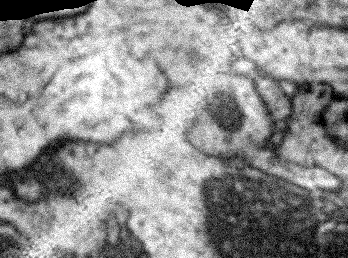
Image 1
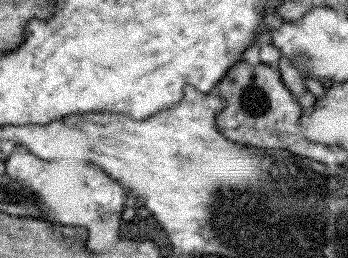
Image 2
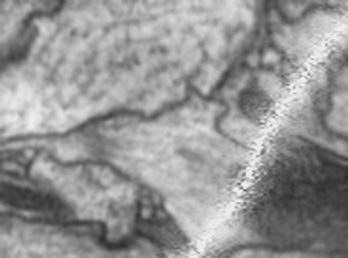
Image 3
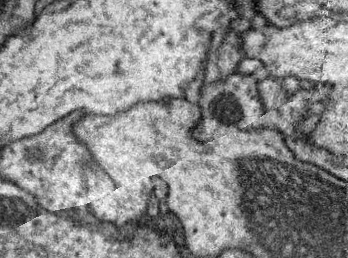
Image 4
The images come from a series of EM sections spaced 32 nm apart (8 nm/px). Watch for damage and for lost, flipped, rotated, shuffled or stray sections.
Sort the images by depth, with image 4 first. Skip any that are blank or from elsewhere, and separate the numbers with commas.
4, 1, 3, 2

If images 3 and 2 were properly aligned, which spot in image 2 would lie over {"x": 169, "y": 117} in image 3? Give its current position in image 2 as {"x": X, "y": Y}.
{"x": 164, "y": 118}

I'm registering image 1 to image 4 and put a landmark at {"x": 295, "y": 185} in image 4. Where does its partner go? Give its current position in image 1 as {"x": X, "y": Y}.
{"x": 265, "y": 200}

